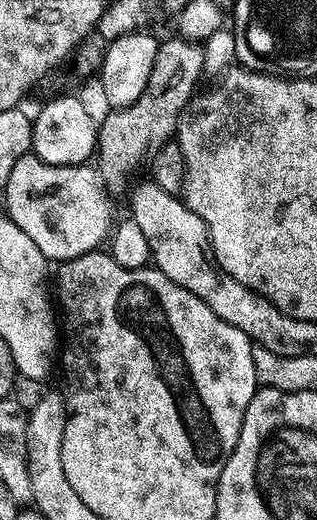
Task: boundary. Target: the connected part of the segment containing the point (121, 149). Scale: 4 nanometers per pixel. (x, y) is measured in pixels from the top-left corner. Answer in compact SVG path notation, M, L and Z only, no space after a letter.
M173 35L158 44L155 51L155 67L151 67L151 75L147 78L147 87L143 87L143 95L139 95L139 99L135 99L135 103L122 109L110 108L109 114L103 119L100 118L97 126L96 152L99 157L101 153L99 169L106 178L112 179L112 177L119 176L120 173L127 172L132 165L140 163L141 156L148 149L148 153L156 150L176 134L177 116L185 109L186 103L193 97L193 94L198 92L197 80L205 72L205 51L198 42L186 40L180 35Z

